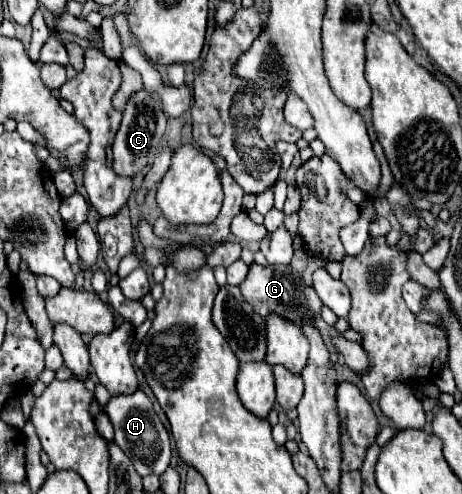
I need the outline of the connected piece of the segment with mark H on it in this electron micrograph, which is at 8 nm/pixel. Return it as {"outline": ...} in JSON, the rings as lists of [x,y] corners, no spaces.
{"outline":[[[137,390],[133,394],[113,396],[105,404],[105,414],[109,416],[113,428],[115,428],[115,444],[129,454],[129,460],[133,462],[139,476],[149,474],[161,474],[169,466],[171,458],[171,442],[165,426],[161,424],[159,416],[153,410],[151,400],[145,396],[145,392]]]}

